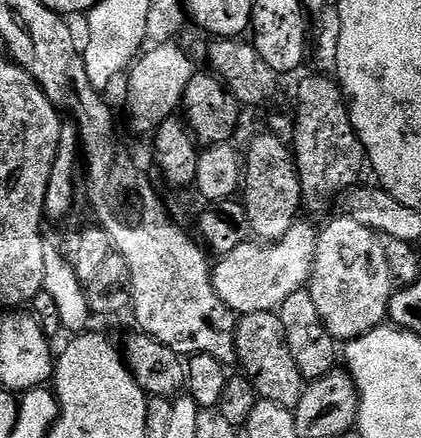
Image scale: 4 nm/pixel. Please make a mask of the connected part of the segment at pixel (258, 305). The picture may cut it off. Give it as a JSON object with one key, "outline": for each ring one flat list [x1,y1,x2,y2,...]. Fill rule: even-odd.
{"outline":[[296,220,285,237,274,244,255,244,259,245,255,247,247,244,240,250,222,255,214,263,215,294,236,315,279,308,295,290,304,289,308,285,319,236,316,227,303,221]]}

